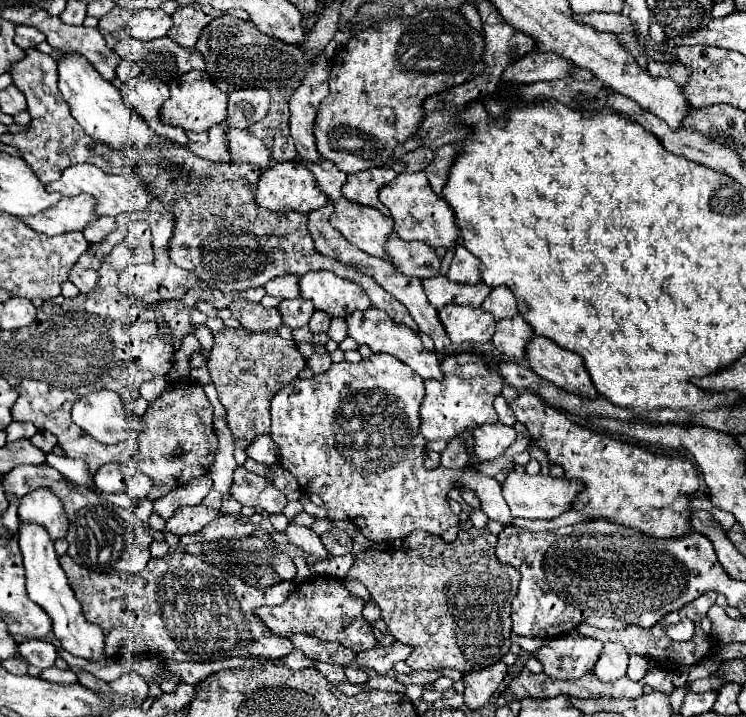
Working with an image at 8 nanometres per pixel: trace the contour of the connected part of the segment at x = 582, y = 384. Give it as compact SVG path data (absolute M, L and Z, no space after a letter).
M535 334L525 348L525 358L535 374L553 382L555 386L581 398L593 400L599 396L585 370L583 358L569 350L563 350L555 342Z

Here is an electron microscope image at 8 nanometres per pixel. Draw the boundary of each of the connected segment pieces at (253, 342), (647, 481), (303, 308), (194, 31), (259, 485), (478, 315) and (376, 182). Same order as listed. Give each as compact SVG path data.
M223 328L215 334L215 344L209 354L209 374L217 386L221 404L227 410L227 426L235 440L251 440L257 434L269 434L271 398L307 366L305 356L297 350L293 340L281 338L275 330L249 332L245 328Z
M523 392L509 406L517 420L527 426L533 446L547 452L551 464L561 464L565 478L583 480L585 488L575 498L573 510L579 510L587 520L623 524L653 538L683 538L683 534L693 532L691 498L699 488L699 472L691 460L653 454L641 446L593 432L569 420L533 392Z
M301 296L293 300L283 300L279 304L279 310L283 314L283 324L289 328L301 328L307 326L311 314L315 312L315 306L311 306L311 300L305 300Z
M187 4L181 6L175 14L173 14L173 28L169 30L169 36L185 48L193 48L195 42L199 40L199 34L203 32L203 26L207 26L207 22L211 22L215 16L225 14L221 10L215 10L213 6L203 6L203 4Z
M243 466L235 468L231 496L242 506L260 506L268 514L279 514L287 505L285 492L277 490L267 478L257 476Z
M449 304L439 310L439 320L455 344L487 344L495 334L495 318L491 318L483 308Z
M373 168L357 174L349 174L343 184L343 196L351 202L371 206L389 216L389 210L379 200L379 188L389 184L397 174L391 168Z

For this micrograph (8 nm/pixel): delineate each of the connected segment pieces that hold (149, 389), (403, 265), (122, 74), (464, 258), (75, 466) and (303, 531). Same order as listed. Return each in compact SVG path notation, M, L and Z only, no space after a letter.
M161 376L161 378L153 378L149 382L145 382L141 386L141 396L147 400L147 402L153 402L153 398L159 396L159 392L163 392L167 386L167 378Z
M395 232L387 240L387 254L397 270L415 278L439 276L441 258L427 242L403 242Z
M121 60L119 66L117 66L117 76L121 78L121 82L127 82L129 78L137 76L141 72L141 68L135 64L135 62L127 62L127 60Z
M457 246L455 258L449 266L447 278L453 282L461 282L461 284L473 284L473 282L481 282L479 278L479 260L463 246Z
M47 454L47 464L57 468L63 476L67 476L69 480L73 480L75 484L83 484L87 488L91 488L93 492L101 494L99 488L93 482L93 476L87 468L87 462L81 458L67 458L67 456L55 456L55 454Z
M289 522L287 530L285 530L287 538L289 538L289 544L301 548L305 554L311 554L311 556L317 556L321 560L325 560L329 554L325 550L325 546L321 544L319 536L307 528L307 526L301 526L301 524L295 524L295 522Z

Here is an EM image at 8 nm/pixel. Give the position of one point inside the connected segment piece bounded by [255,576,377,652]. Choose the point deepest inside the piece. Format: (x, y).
(321, 606)

